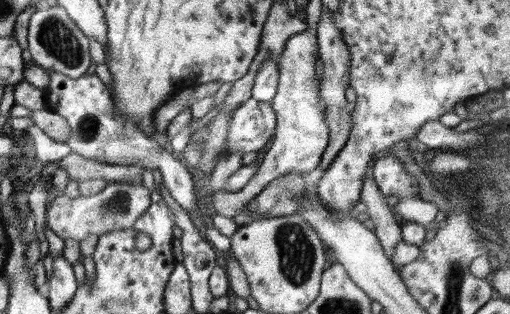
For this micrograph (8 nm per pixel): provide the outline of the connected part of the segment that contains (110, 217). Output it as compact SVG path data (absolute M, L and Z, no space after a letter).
M109 182L99 194L69 198L59 194L49 204L45 218L48 227L64 241L74 238L83 242L90 234L101 236L107 230L131 228L137 217L150 205L150 193L142 184Z

